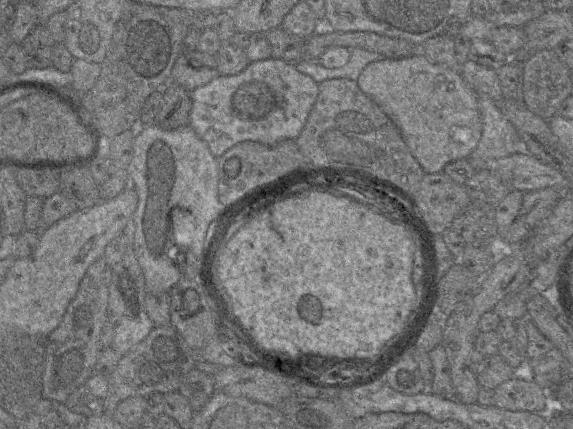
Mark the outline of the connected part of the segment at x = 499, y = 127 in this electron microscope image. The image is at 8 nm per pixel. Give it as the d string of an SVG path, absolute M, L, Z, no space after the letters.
M479 96L482 136L472 158L505 158L514 154L532 155L515 127L487 96Z

